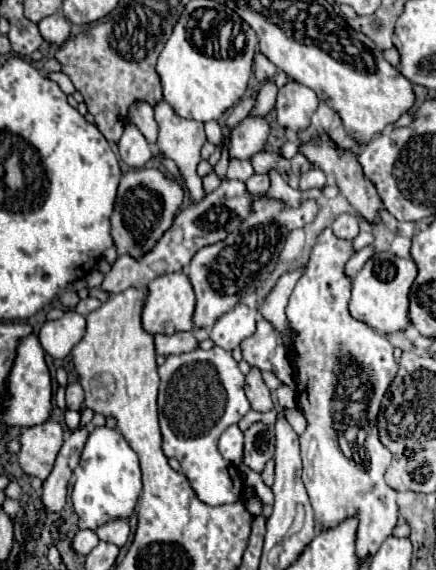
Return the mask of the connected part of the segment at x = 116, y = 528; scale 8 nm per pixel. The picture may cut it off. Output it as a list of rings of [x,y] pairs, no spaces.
[[[117,518],[115,522],[107,522],[107,526],[99,526],[97,536],[105,542],[113,542],[115,546],[123,546],[129,538],[129,522],[125,518]]]

